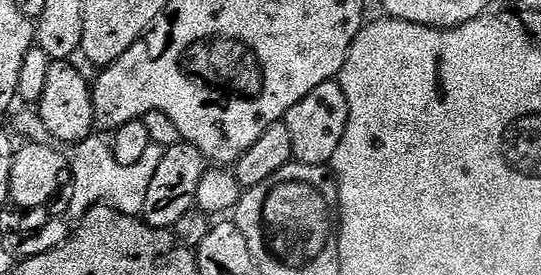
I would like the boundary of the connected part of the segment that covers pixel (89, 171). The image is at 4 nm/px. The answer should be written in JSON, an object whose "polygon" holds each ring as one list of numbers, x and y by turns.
{"polygon":[[92,137,84,143,74,144,72,151,75,152,70,152,71,200,67,203,66,214,72,220,78,221,86,215,89,208,106,205,126,215,142,216,145,197,149,194,153,173,157,173,157,165,161,165,164,148,153,145,145,149,145,154,141,161,137,161,137,165,120,165,117,157,113,157,110,142,98,143,97,139]]}

